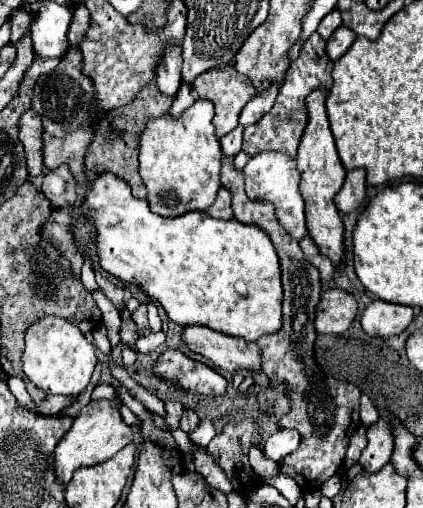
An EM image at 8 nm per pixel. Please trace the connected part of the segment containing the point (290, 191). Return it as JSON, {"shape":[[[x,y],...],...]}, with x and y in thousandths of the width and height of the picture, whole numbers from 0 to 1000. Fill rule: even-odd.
{"shape":[[[626,297],[589,313],[589,321],[574,333],[579,344],[579,376],[598,396],[631,396],[650,404],[650,423],[660,443],[693,467],[712,470],[726,459],[721,447],[721,404],[707,384],[707,337],[697,329],[697,313],[688,313],[674,301],[655,297]]]}

